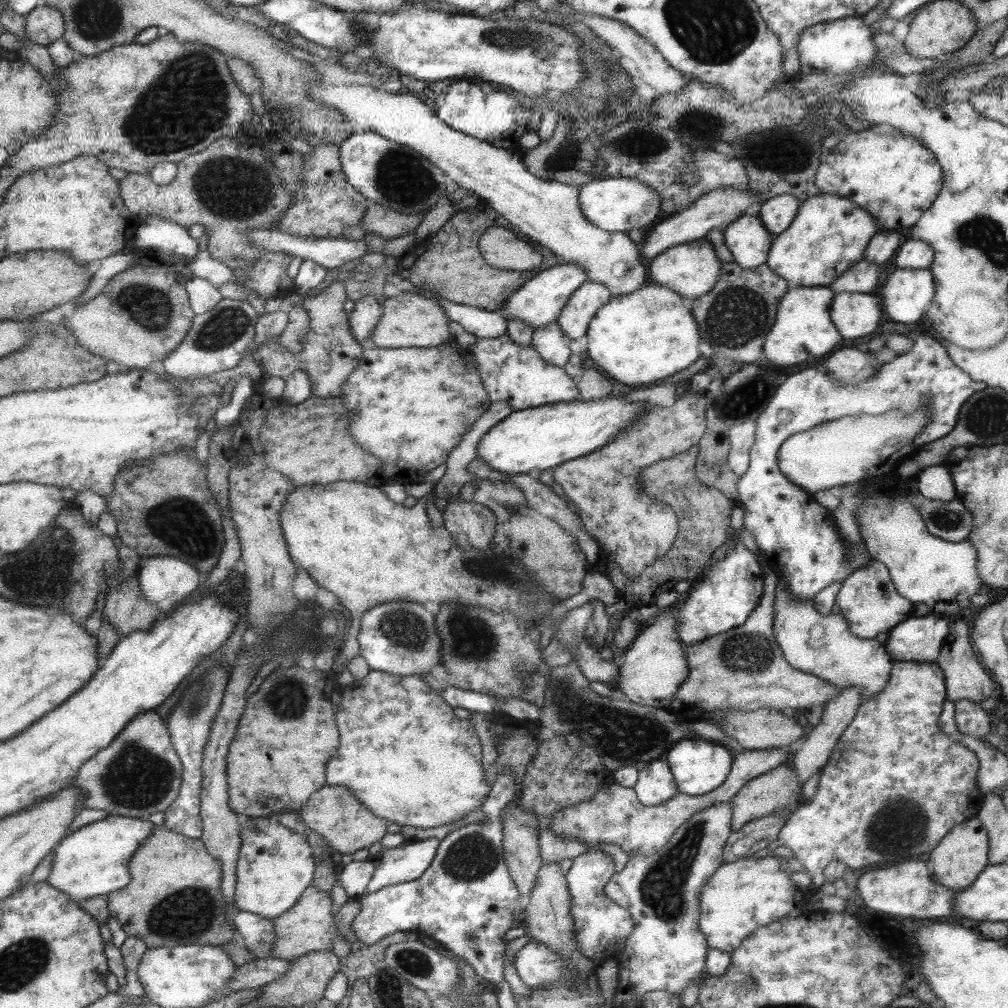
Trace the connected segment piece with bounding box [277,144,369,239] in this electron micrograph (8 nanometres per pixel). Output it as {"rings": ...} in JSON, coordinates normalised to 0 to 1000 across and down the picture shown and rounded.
{"rings":[[[317,143],[309,152],[300,153],[304,178],[300,192],[287,202],[275,221],[276,228],[288,233],[311,236],[338,236],[338,230],[345,224],[358,224],[366,200],[349,184],[344,183],[335,158],[334,143]]]}

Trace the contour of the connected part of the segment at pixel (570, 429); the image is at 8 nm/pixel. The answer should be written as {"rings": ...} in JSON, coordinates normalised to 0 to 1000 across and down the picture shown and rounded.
{"rings":[[[598,394],[588,398],[543,401],[507,408],[475,435],[472,452],[486,466],[497,470],[532,472],[537,467],[591,447],[602,437],[640,407],[638,399],[622,401],[618,395]]]}

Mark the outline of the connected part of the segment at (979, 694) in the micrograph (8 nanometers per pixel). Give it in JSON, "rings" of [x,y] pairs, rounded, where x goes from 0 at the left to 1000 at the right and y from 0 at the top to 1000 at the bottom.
{"rings":[[[947,615],[945,621],[941,621],[940,631],[937,635],[933,650],[929,659],[933,661],[938,669],[938,694],[946,697],[948,694],[959,693],[966,697],[975,696],[987,683],[975,659],[965,644],[963,635],[959,633],[959,619],[955,615]]]}

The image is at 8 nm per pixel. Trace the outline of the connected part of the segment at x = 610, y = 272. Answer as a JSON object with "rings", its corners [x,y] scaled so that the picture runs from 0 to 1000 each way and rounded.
{"rings":[[[324,79],[308,81],[306,90],[312,100],[322,102],[340,114],[346,133],[370,130],[419,153],[455,186],[467,188],[479,196],[510,229],[527,241],[544,246],[557,260],[574,263],[581,279],[598,283],[606,294],[624,293],[642,281],[640,266],[634,260],[634,244],[618,229],[603,231],[582,219],[573,201],[574,185],[531,176],[519,164],[517,151],[493,147],[453,131],[436,119],[414,93],[380,93],[366,85],[330,85]]]}

